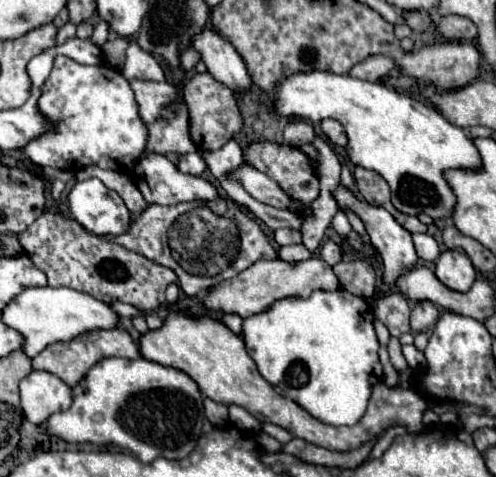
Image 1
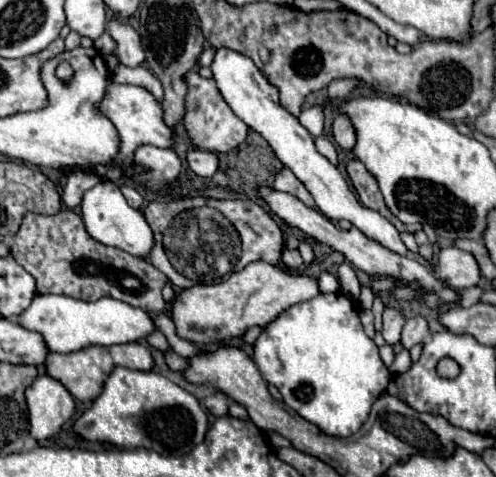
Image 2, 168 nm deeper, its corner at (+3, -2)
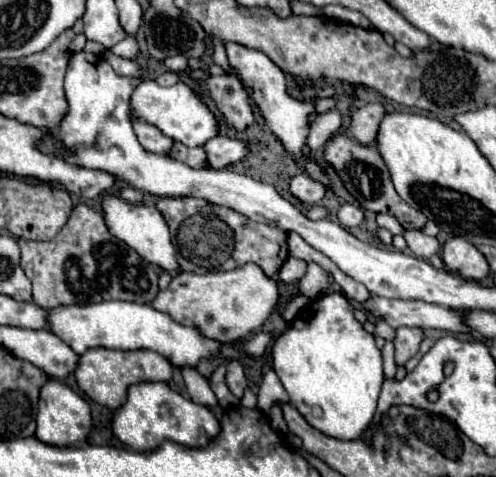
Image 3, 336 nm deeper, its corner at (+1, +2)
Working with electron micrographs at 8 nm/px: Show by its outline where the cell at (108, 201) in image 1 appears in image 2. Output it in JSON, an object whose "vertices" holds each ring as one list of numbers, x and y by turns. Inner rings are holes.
{"vertices":[[99,182,97,186,93,186,91,190,87,190,83,194,81,200,81,218,83,224,89,232,89,236,93,236,97,242,107,244,107,246,115,246,121,248,137,258,147,256,151,246,153,246,153,232,149,228,149,224,145,222,143,214,139,210,133,210,125,196,121,194,121,190,113,184,113,182]]}

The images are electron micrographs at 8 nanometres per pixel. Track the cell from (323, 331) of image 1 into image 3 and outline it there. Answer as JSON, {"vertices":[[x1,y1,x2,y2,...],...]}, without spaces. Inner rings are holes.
{"vertices":[[341,292,325,294,317,306,305,310,287,326,287,330,273,344,273,368,281,378,291,404,313,428,337,440,353,440,363,436,375,416,377,398,383,384,381,350,375,346,375,338,367,334,353,318,353,308,347,304]]}

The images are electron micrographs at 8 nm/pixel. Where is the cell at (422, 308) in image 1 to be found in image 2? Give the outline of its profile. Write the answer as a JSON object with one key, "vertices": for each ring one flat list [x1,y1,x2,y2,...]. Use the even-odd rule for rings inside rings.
{"vertices":[[413,316,405,322,403,326,403,334,401,334,401,344,405,348,411,348,419,342,423,342,423,338,429,334,429,324,425,316]]}

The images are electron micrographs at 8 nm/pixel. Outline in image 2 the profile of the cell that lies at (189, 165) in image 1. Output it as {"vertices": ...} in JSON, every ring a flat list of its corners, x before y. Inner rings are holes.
{"vertices":[[195,148,195,150,187,152,187,164,197,176,213,176,219,160,217,160,217,154]]}

